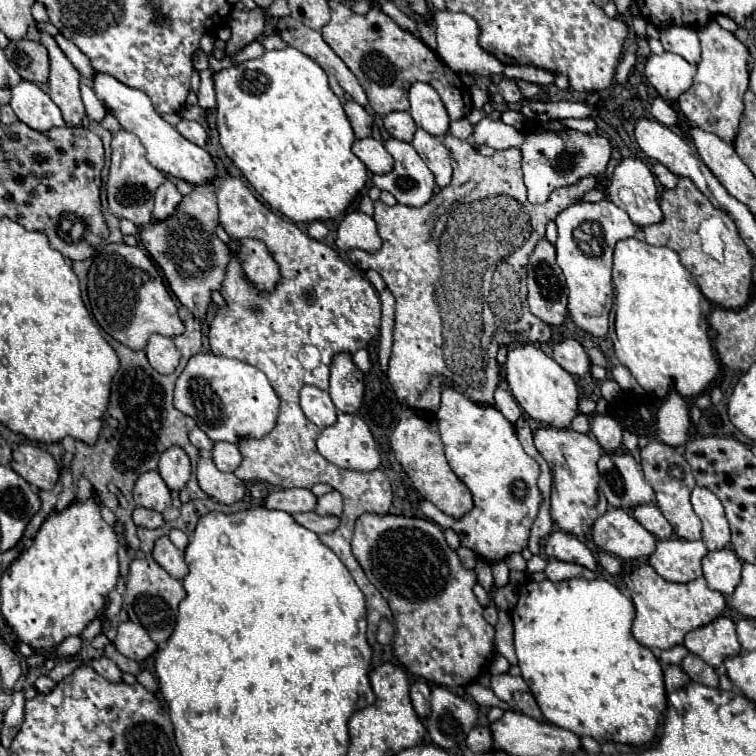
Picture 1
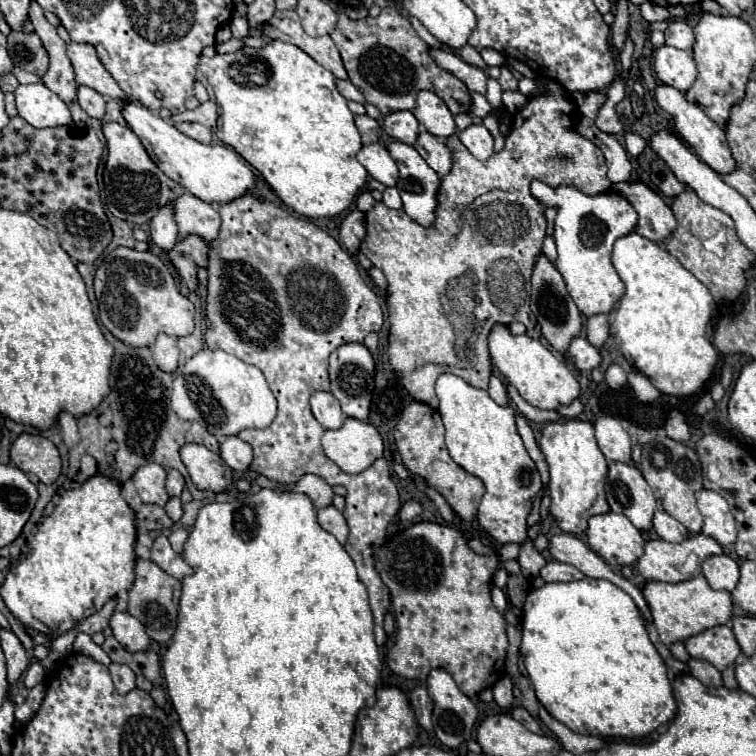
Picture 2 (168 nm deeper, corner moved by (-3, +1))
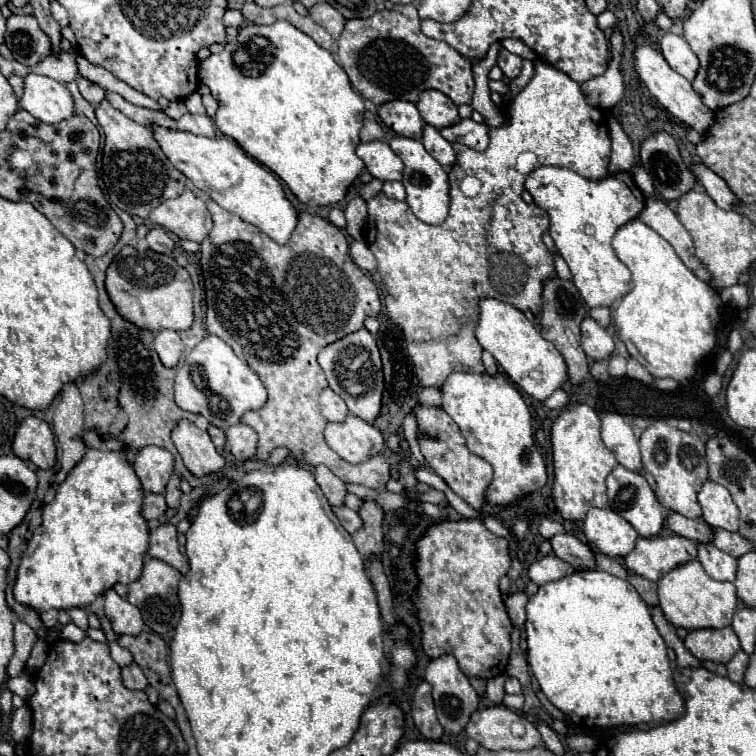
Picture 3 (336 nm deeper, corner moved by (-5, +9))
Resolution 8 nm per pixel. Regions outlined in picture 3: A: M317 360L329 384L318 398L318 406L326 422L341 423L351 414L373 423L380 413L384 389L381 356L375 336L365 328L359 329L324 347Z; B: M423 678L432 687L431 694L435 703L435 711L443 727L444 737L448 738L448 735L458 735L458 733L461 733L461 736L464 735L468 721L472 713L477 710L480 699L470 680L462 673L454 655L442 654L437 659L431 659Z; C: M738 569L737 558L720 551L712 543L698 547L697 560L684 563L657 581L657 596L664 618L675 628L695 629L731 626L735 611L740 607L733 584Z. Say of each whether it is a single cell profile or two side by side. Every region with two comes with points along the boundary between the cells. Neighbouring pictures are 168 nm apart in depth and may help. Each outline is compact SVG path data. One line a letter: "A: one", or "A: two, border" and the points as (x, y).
A: two, border (328, 386), (344, 401), (349, 413)
B: one
C: two, border (696, 560), (713, 578), (732, 582)

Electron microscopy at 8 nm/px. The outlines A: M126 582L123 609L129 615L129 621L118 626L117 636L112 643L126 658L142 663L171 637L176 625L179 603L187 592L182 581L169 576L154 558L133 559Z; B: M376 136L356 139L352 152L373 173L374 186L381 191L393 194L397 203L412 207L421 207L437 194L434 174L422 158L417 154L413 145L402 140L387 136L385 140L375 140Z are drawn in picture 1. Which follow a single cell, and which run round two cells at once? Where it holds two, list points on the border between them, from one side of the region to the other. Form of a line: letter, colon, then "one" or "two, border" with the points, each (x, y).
A: two, border (129, 621), (138, 623), (159, 646)
B: two, border (384, 140), (384, 148), (392, 157), (393, 165), (386, 173), (373, 175)

